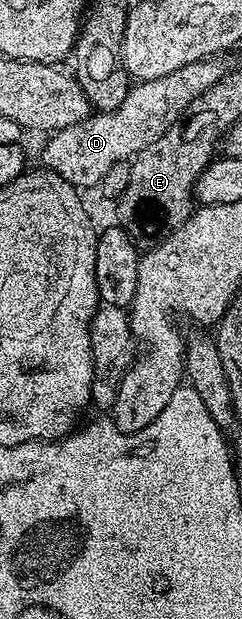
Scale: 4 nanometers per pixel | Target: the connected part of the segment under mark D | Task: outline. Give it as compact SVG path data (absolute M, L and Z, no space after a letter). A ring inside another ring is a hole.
M211 58L195 62L194 64L186 64L183 68L178 68L175 72L170 72L167 76L160 76L157 80L139 81L135 83L128 91L128 94L119 105L118 109L91 113L89 117L80 123L70 125L64 129L55 131L46 141L42 150L44 154L43 165L62 176L72 186L77 189L86 190L86 188L94 189L101 185L106 176L106 172L114 164L134 158L144 147L148 147L158 136L162 136L176 122L187 113L188 106L206 92L210 85L217 83L218 80L226 73L219 59Z

